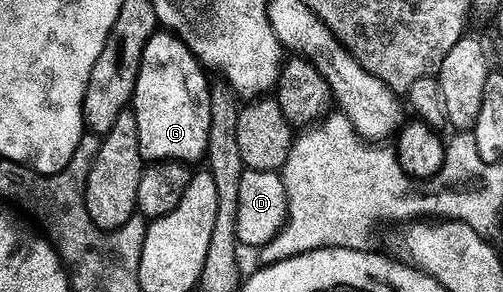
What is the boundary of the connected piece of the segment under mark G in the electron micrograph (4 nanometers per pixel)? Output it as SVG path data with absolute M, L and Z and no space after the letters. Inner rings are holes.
M153 31L142 49L130 109L136 118L140 154L148 161L177 159L180 163L203 160L210 133L210 79L190 49L170 31Z

